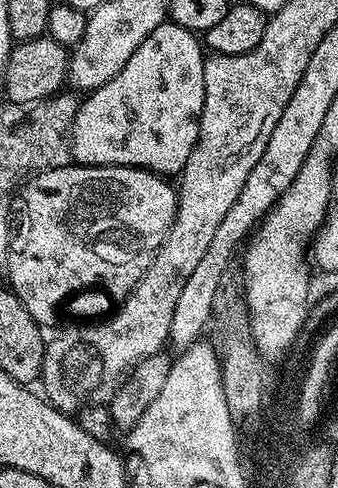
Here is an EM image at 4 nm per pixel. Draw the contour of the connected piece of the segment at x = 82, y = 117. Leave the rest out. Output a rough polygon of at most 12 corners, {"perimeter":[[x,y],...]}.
{"perimeter":[[159,24],[80,100],[72,162],[180,176],[202,40]]}

